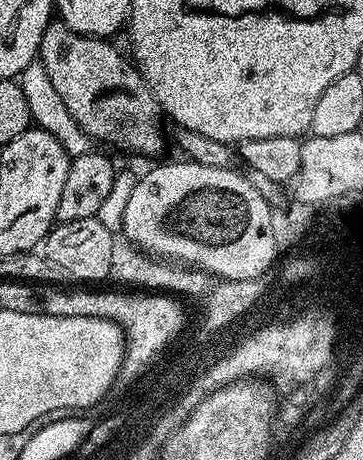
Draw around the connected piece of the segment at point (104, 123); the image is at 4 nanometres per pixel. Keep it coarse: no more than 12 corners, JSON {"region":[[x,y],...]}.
{"region":[[51,19],[38,47],[94,142],[166,148],[163,113],[111,41]]}

